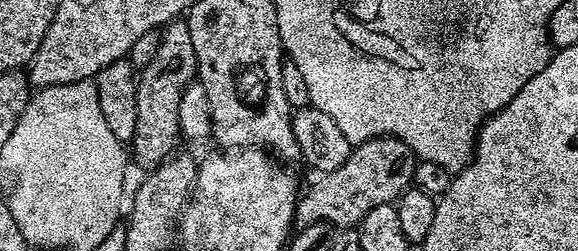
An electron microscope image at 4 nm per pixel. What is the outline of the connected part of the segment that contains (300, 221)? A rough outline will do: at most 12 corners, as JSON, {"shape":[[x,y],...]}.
{"shape":[[400,139],[357,143],[301,191],[294,226],[354,228],[414,181]]}

